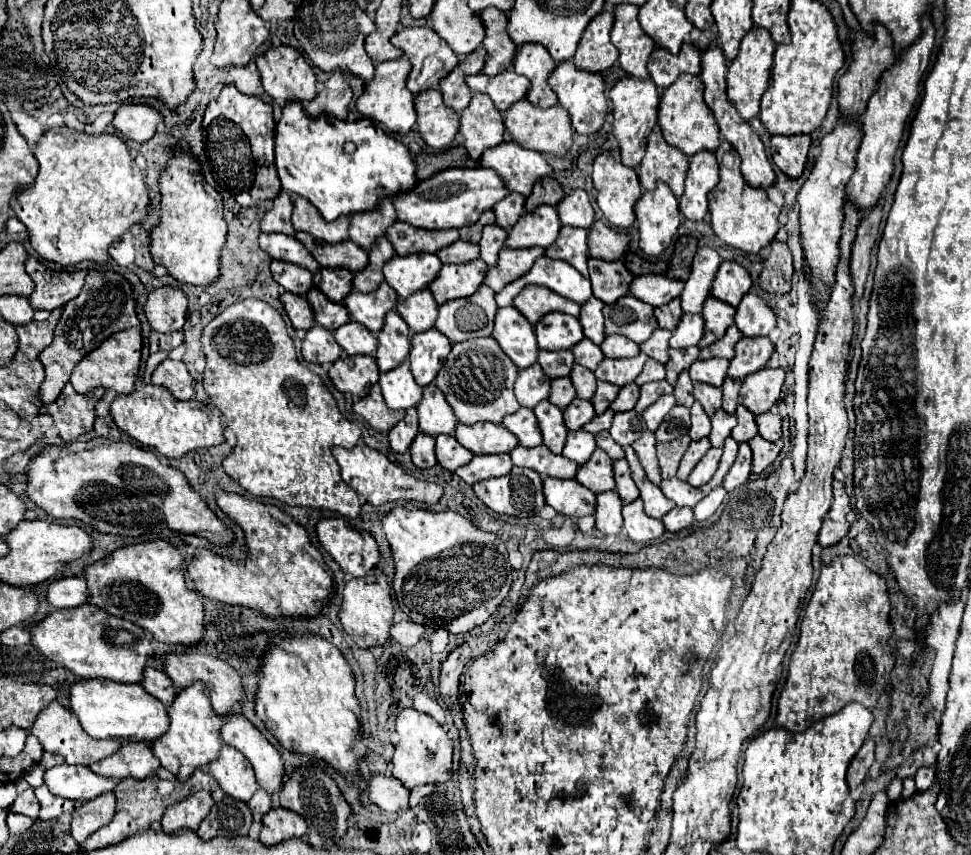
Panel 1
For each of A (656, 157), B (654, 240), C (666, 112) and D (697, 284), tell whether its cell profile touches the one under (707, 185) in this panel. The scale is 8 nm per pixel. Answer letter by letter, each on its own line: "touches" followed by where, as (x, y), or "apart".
A: touches (685, 178)
B: touches (679, 209)
C: touches (700, 151)
D: apart

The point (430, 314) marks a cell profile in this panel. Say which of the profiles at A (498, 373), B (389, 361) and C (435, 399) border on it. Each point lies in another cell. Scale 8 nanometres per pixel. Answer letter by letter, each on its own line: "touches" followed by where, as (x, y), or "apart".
A: apart
B: touches (403, 320)
C: apart

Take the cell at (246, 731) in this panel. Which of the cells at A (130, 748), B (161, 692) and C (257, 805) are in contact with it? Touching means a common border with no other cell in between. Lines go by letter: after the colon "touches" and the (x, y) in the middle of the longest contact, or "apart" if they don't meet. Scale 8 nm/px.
A: apart
B: apart
C: touches (266, 791)

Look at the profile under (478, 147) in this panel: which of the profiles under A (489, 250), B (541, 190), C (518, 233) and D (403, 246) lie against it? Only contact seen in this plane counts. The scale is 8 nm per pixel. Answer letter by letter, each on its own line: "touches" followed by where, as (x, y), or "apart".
A: apart
B: apart
C: apart
D: apart

